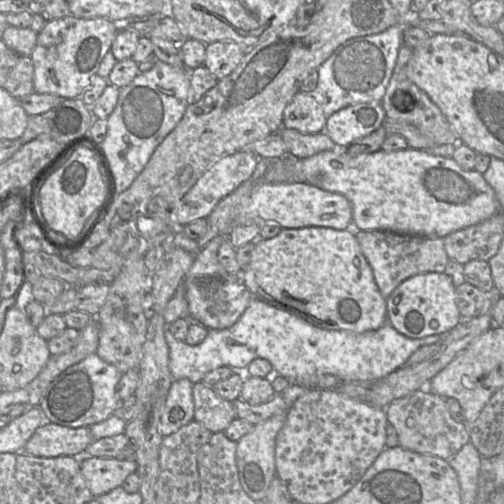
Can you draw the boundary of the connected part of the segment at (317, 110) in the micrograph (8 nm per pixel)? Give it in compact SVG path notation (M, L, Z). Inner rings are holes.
M298 91L284 109L283 127L305 134L320 133L325 131L327 118L312 94Z

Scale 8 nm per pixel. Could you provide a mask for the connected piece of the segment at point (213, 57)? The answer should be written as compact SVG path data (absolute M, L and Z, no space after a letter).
M216 41L206 45L204 66L217 78L228 76L241 62L246 50L233 41Z

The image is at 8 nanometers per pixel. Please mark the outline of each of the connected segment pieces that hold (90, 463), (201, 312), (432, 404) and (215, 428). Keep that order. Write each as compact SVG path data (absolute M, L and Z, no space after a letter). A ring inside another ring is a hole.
M81 456L80 470L94 497L108 493L122 485L137 470L135 460Z
M207 276L185 278L184 289L191 322L212 330L226 329L235 324L253 299L240 277L232 280Z
M427 389L393 401L385 412L388 422L396 428L399 446L404 449L449 460L470 442L467 423L456 421L449 412L446 399Z
M197 382L192 389L194 420L212 433L224 432L236 418L233 403L219 396L213 386Z

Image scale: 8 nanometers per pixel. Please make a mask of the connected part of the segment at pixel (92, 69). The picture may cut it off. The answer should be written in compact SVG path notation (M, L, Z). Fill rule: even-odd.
M73 15L48 21L38 33L36 47L30 58L34 66L34 92L53 94L63 99L81 97L91 83L91 78L97 74L105 55L111 50L112 42L119 32L119 25L106 18L76 18Z

